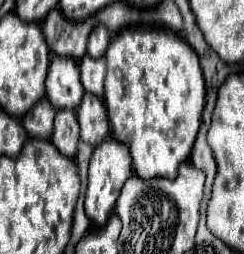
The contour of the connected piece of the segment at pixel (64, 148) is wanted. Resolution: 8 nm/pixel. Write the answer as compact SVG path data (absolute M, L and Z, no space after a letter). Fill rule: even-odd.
M60 109L56 113L54 121L54 133L52 133L52 143L64 153L66 157L74 157L78 149L78 121L76 121L76 111L72 109Z

